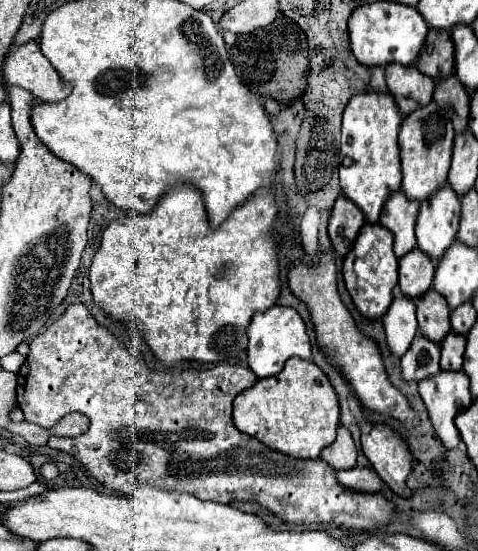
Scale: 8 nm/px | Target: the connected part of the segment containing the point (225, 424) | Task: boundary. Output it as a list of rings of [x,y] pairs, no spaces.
[[[83,302],[69,304],[45,332],[37,334],[29,342],[29,348],[31,352],[21,366],[17,380],[17,406],[23,410],[25,420],[41,428],[51,428],[65,414],[79,412],[87,416],[87,432],[75,438],[51,436],[47,446],[71,454],[91,472],[93,478],[115,492],[131,494],[137,482],[167,492],[187,492],[199,500],[221,504],[241,500],[257,502],[287,522],[333,522],[341,528],[347,528],[351,534],[385,526],[393,516],[393,504],[389,504],[385,498],[349,492],[337,484],[335,470],[325,466],[321,458],[317,458],[317,462],[297,462],[297,458],[289,458],[269,450],[267,446],[261,446],[261,442],[241,434],[233,426],[231,410],[235,396],[249,390],[251,384],[257,382],[257,376],[249,368],[217,364],[207,370],[151,370],[143,356],[133,356],[125,344],[125,338],[101,326],[91,314],[89,306]]]

